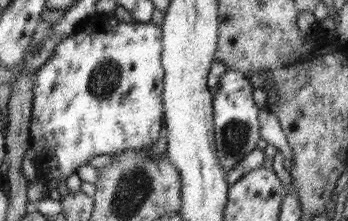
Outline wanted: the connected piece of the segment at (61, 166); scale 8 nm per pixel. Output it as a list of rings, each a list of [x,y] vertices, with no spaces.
[[[98,18],[94,21],[94,24],[83,23],[71,36],[62,38],[62,42],[56,46],[52,56],[48,58],[48,61],[44,66],[38,68],[37,76],[33,81],[33,102],[32,102],[32,115],[31,124],[29,127],[30,133],[30,146],[35,149],[36,156],[40,156],[43,162],[35,158],[35,164],[39,165],[37,171],[42,171],[47,174],[42,174],[45,179],[45,184],[48,190],[56,189],[60,182],[67,182],[67,178],[72,174],[77,174],[80,166],[86,164],[89,159],[94,156],[100,156],[100,154],[120,154],[124,150],[144,150],[151,148],[152,145],[160,138],[160,130],[162,130],[162,124],[164,125],[163,116],[163,99],[161,98],[163,92],[163,77],[164,70],[162,64],[163,55],[163,36],[162,27],[150,22],[150,23],[138,23],[122,22],[116,20],[103,20]]]

